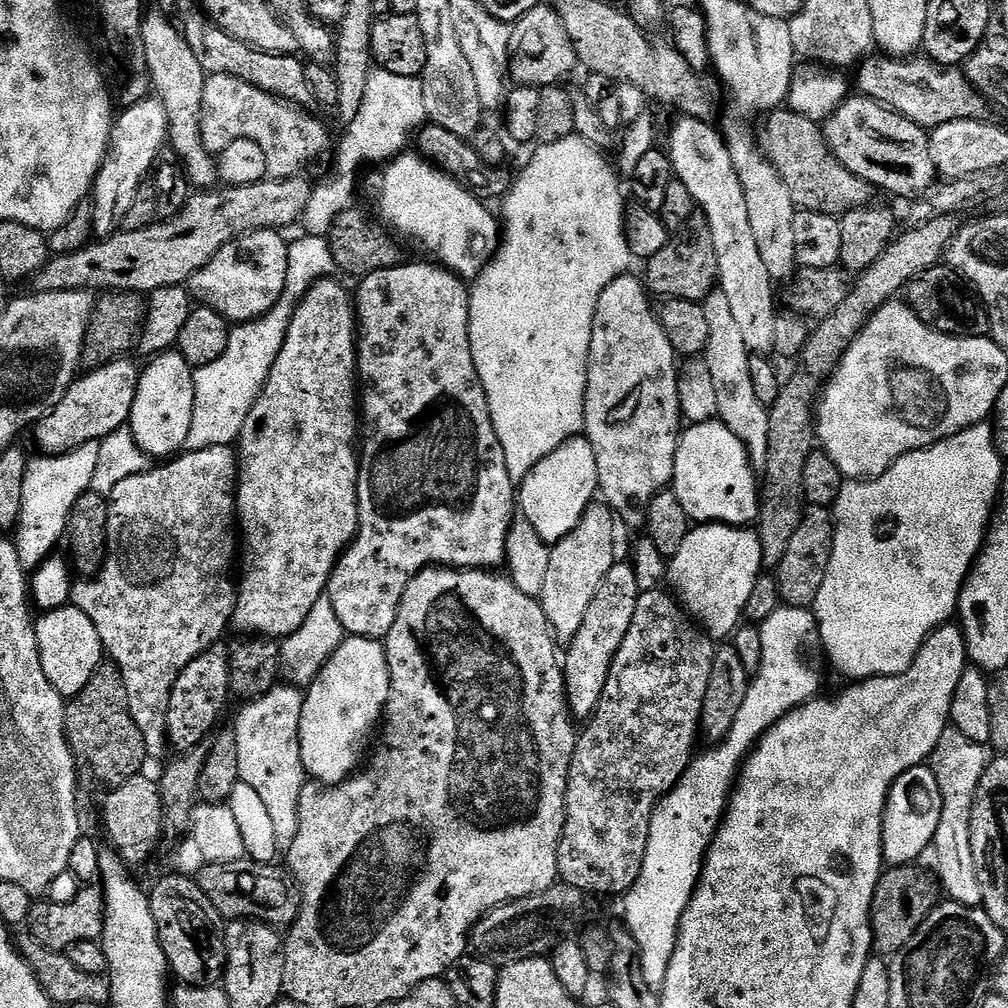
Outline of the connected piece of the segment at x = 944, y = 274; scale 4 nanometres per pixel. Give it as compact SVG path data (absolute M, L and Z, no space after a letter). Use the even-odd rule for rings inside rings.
M937 266L918 273L909 281L907 294L906 303L912 313L934 330L945 332L948 336L988 336L991 333L992 323L979 294L953 268Z

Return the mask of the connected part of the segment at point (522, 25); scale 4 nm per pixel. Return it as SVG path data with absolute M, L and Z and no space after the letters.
M540 3L537 8L531 8L521 20L515 21L511 25L511 59L510 76L516 79L517 85L526 88L551 88L561 83L563 76L568 76L572 72L572 67L577 67L576 51L570 42L570 34L566 34L566 26L562 26L562 18L556 13L555 7L547 3Z

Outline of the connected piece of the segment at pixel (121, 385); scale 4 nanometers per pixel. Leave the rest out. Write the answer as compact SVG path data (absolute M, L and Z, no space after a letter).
M119 358L72 381L62 402L35 425L36 444L46 456L61 456L107 438L131 421L140 372L128 358Z

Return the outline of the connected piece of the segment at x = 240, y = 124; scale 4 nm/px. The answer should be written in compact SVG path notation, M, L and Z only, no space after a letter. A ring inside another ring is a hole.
M230 74L208 76L202 90L202 106L200 107L200 133L206 150L219 154L238 139L250 139L262 148L266 156L268 176L274 180L289 180L305 171L307 164L312 164L328 148L328 132L320 120L315 120L303 107L289 104L276 96L266 94L266 90L258 90L258 86L250 86L250 82L242 82L242 78L230 78Z

